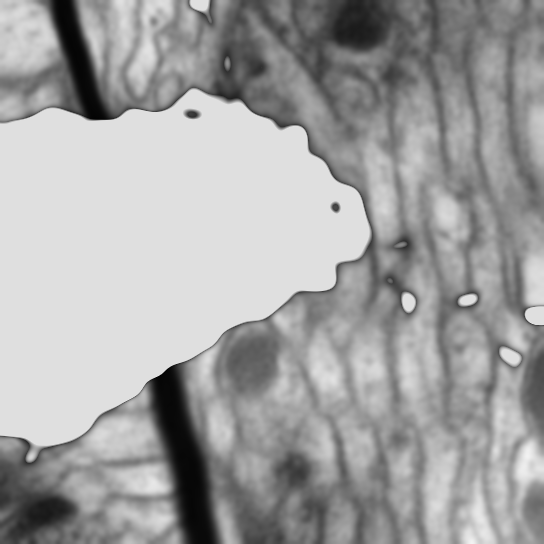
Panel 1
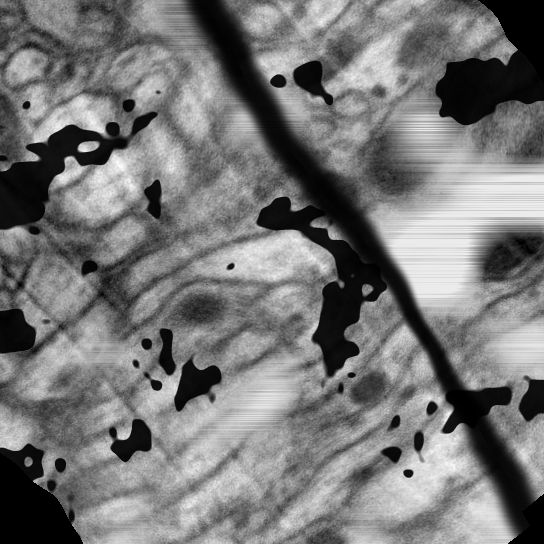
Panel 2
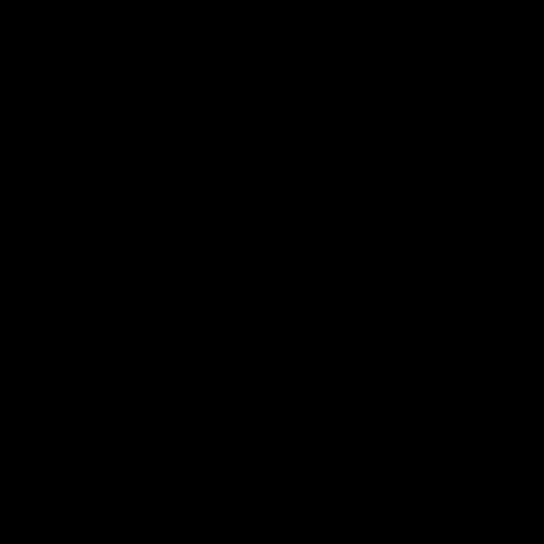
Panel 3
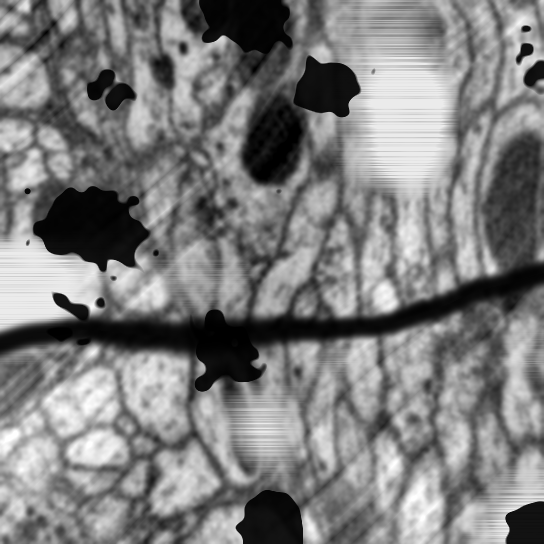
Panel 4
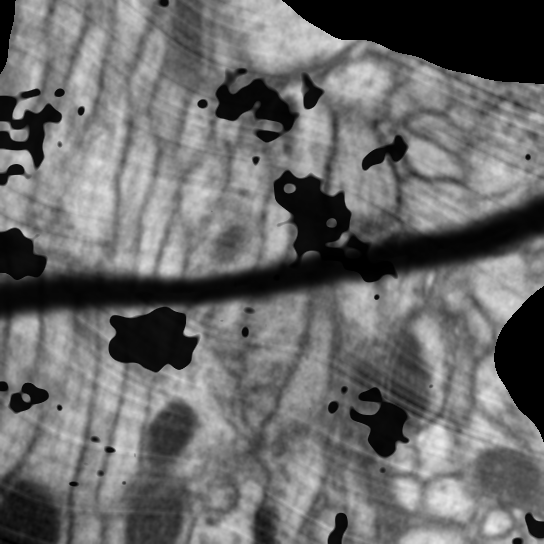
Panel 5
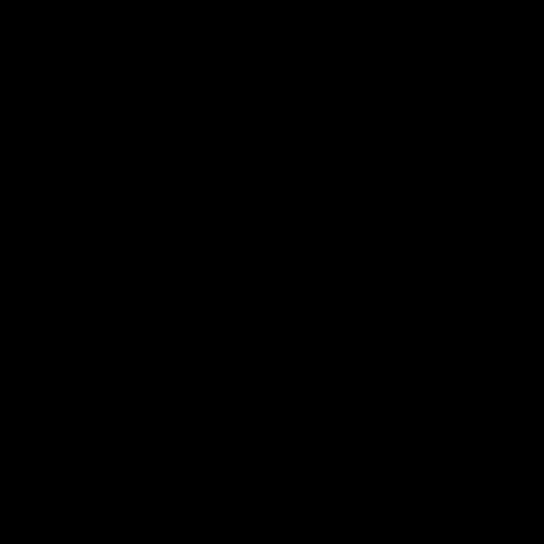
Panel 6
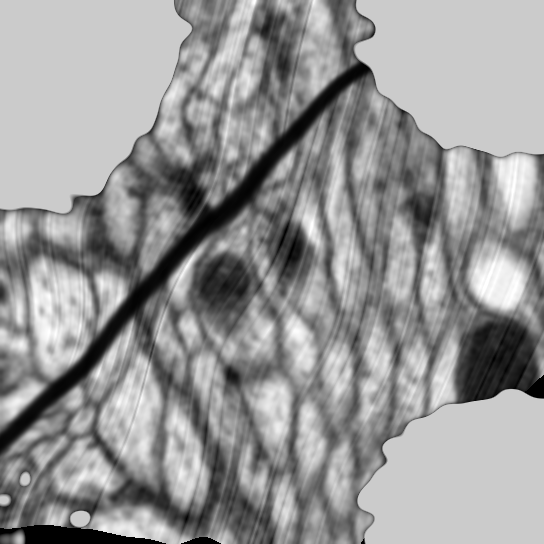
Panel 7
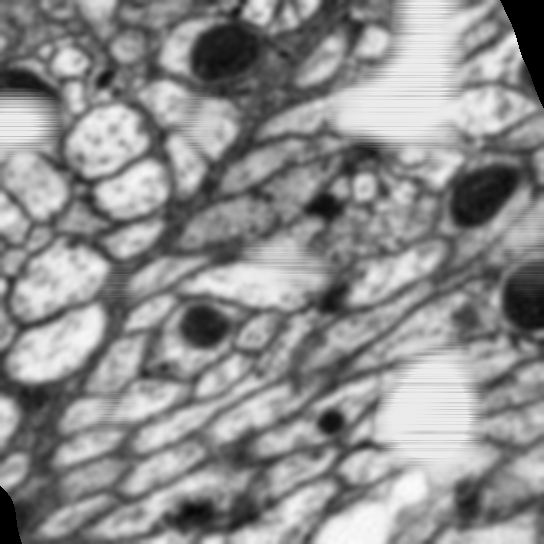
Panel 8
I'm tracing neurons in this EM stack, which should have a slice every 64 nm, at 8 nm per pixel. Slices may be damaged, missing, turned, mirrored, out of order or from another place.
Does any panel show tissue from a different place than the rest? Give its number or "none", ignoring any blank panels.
none

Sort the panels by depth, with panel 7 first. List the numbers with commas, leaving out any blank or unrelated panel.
7, 1, 8, 2, 5, 4

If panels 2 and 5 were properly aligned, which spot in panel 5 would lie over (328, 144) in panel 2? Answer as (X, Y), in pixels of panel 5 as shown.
(207, 460)

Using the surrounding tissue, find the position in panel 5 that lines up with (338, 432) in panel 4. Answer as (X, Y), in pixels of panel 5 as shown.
(176, 138)

